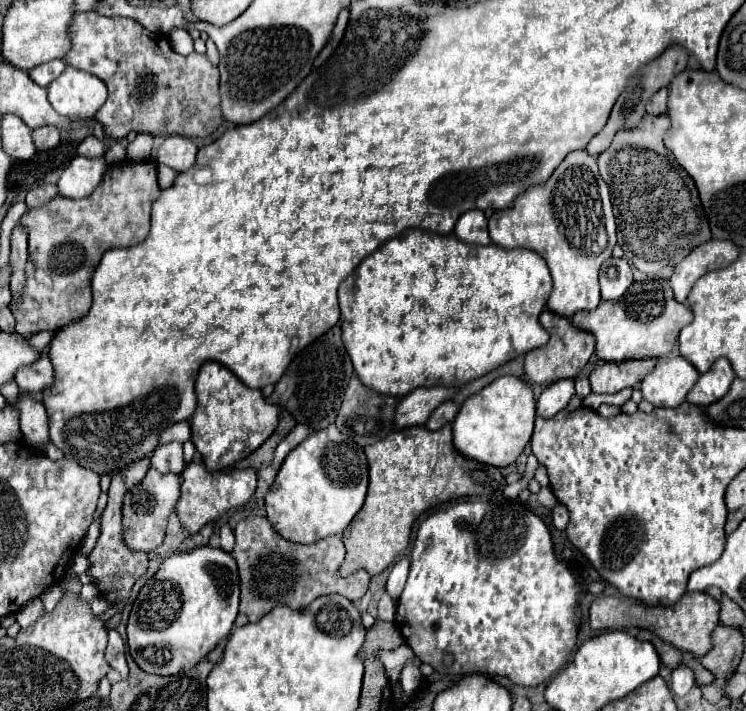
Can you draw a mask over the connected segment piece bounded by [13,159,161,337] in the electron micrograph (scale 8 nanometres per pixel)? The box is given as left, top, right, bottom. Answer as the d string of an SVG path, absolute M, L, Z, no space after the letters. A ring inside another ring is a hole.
M151 159L147 161L121 161L111 163L105 171L101 183L97 189L85 197L85 199L69 199L63 195L57 195L49 205L41 209L27 209L27 213L21 217L21 225L25 227L28 237L28 259L27 260L27 281L23 289L21 305L17 311L13 311L17 319L17 333L23 337L31 337L39 331L57 331L69 321L81 319L89 307L91 307L91 277L95 267L99 265L103 253L113 247L129 247L135 243L141 243L149 233L149 219L151 219L151 205L161 195L161 187L157 183L157 167ZM37 247L53 247L53 275L47 277L47 283L43 279L35 277L37 269L33 263L33 253ZM57 251L69 251L69 267L67 267L67 255L65 265L61 261L61 253Z

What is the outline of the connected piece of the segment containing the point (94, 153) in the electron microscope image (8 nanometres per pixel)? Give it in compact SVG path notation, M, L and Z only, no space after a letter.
M90 135L78 145L77 154L89 158L102 157L105 154L104 144L94 135Z

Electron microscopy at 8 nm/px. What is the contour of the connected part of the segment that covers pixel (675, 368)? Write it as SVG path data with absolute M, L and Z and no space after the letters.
M683 357L659 361L641 381L643 399L653 407L679 407L689 389L697 383L697 377L697 369L693 369Z

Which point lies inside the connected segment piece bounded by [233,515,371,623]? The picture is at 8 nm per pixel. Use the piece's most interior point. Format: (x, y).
(273, 570)

